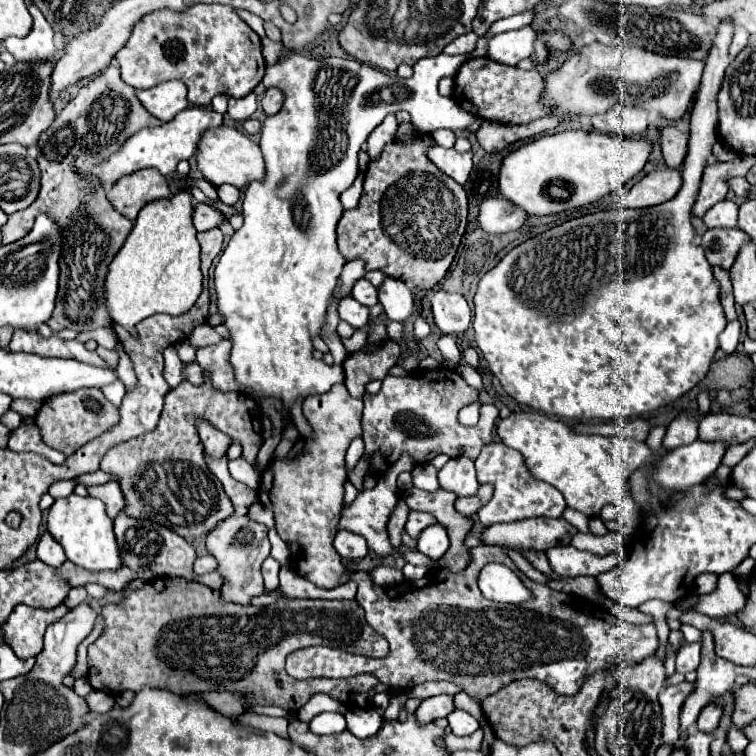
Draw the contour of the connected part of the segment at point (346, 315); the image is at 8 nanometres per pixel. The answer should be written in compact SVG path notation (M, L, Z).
M347 296L339 304L339 316L341 320L349 322L353 328L365 328L369 322L369 308L355 302L351 296Z

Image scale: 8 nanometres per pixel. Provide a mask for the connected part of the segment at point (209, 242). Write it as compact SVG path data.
M211 228L207 232L199 232L197 240L201 244L201 270L207 276L213 258L221 252L223 248L223 234L219 228Z

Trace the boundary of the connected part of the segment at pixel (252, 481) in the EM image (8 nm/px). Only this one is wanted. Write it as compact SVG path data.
M243 458L231 460L231 462L228 463L228 468L231 476L233 476L237 482L243 482L245 486L249 486L249 488L253 488L253 490L259 488L261 472L257 472L247 460L243 460Z

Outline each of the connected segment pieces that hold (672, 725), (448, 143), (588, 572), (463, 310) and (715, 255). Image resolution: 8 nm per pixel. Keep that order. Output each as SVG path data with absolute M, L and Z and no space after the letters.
M681 682L675 686L667 686L659 692L659 704L663 708L663 742L675 744L679 738L679 714L687 700L687 696L695 690L691 682Z
M437 130L431 134L439 146L445 146L445 148L453 148L455 144L455 134L451 130Z
M555 546L547 550L549 564L555 574L559 576L599 576L619 564L617 554L595 556L591 552L577 550L573 546Z
M439 290L431 296L435 324L443 334L463 334L471 326L471 308L461 294Z
M713 228L701 236L701 248L705 250L711 266L721 266L729 270L733 266L735 254L747 240L749 236L745 232L719 232L719 228Z

